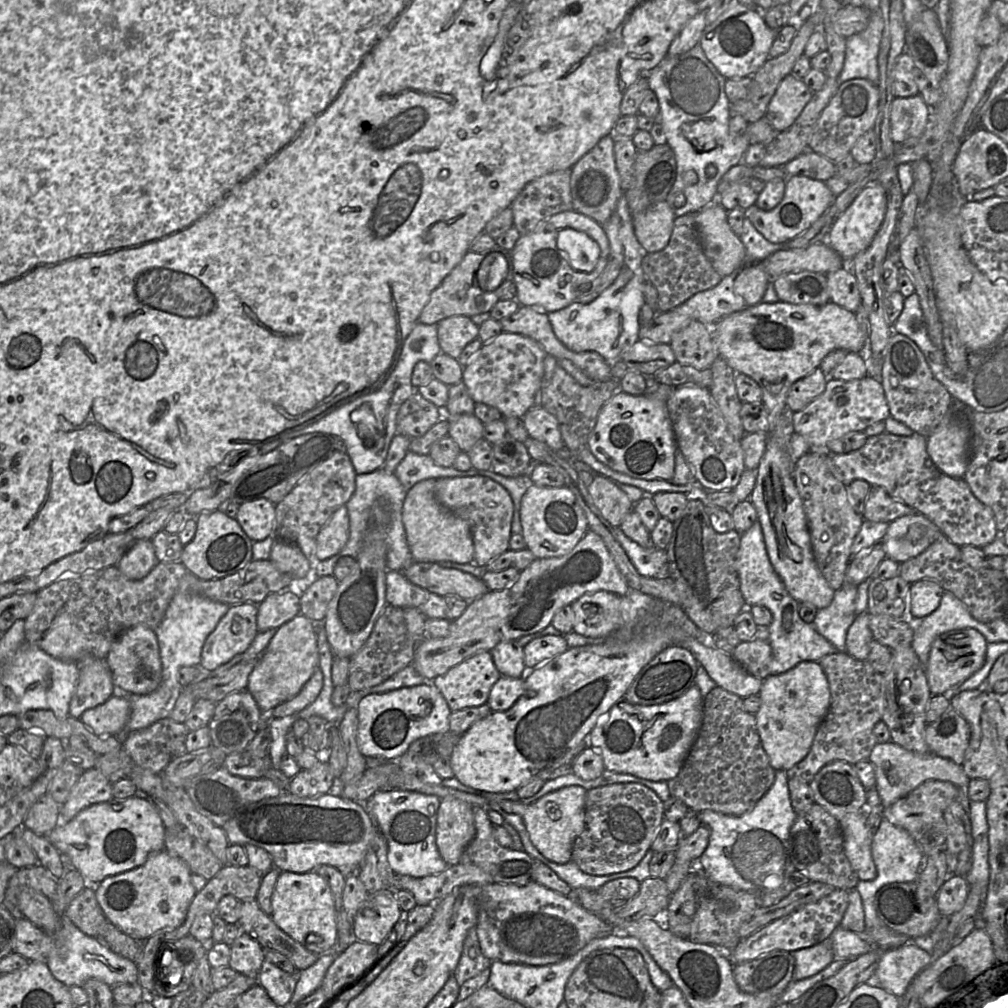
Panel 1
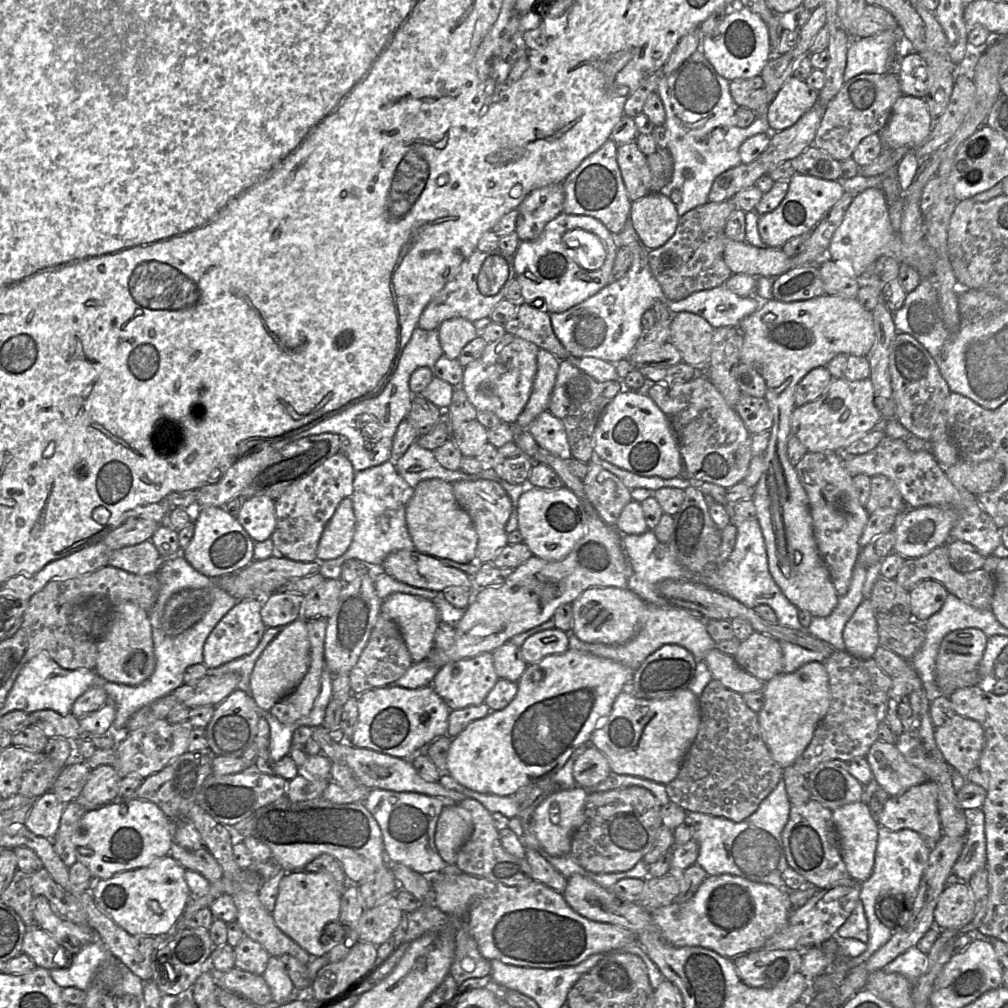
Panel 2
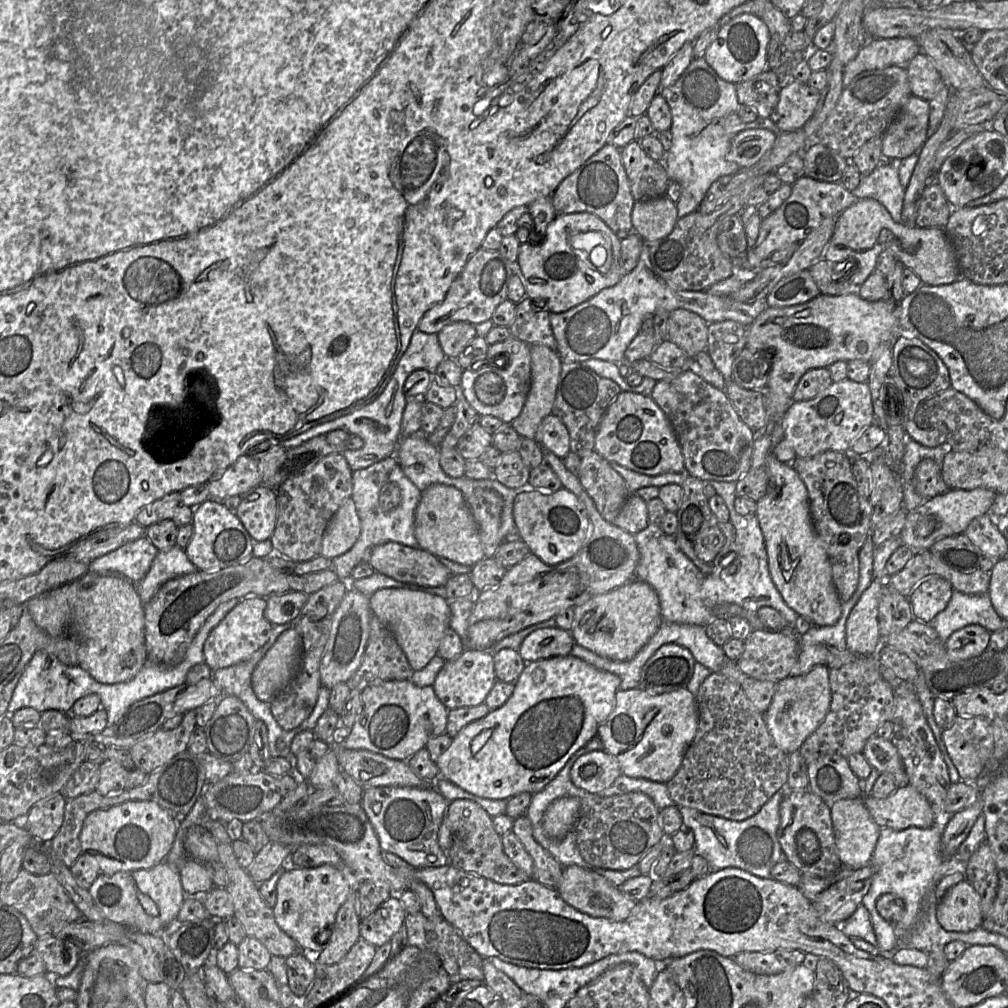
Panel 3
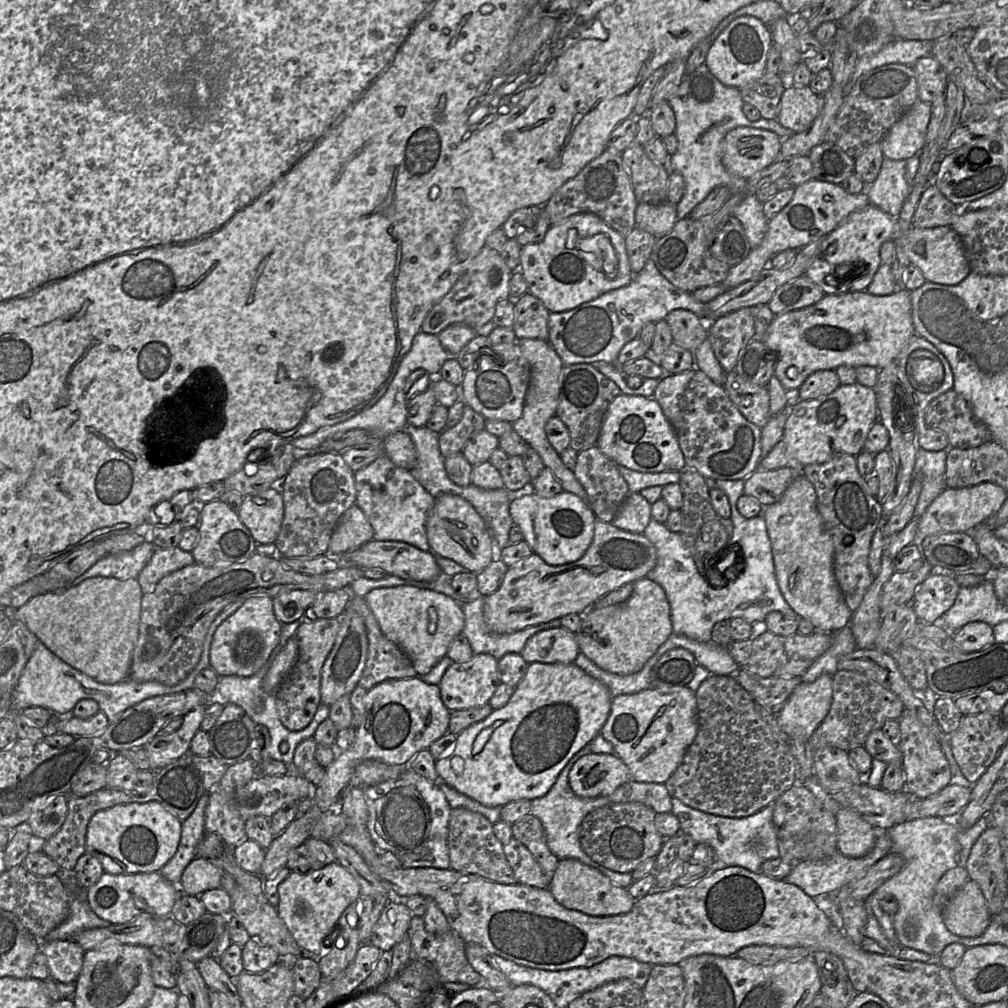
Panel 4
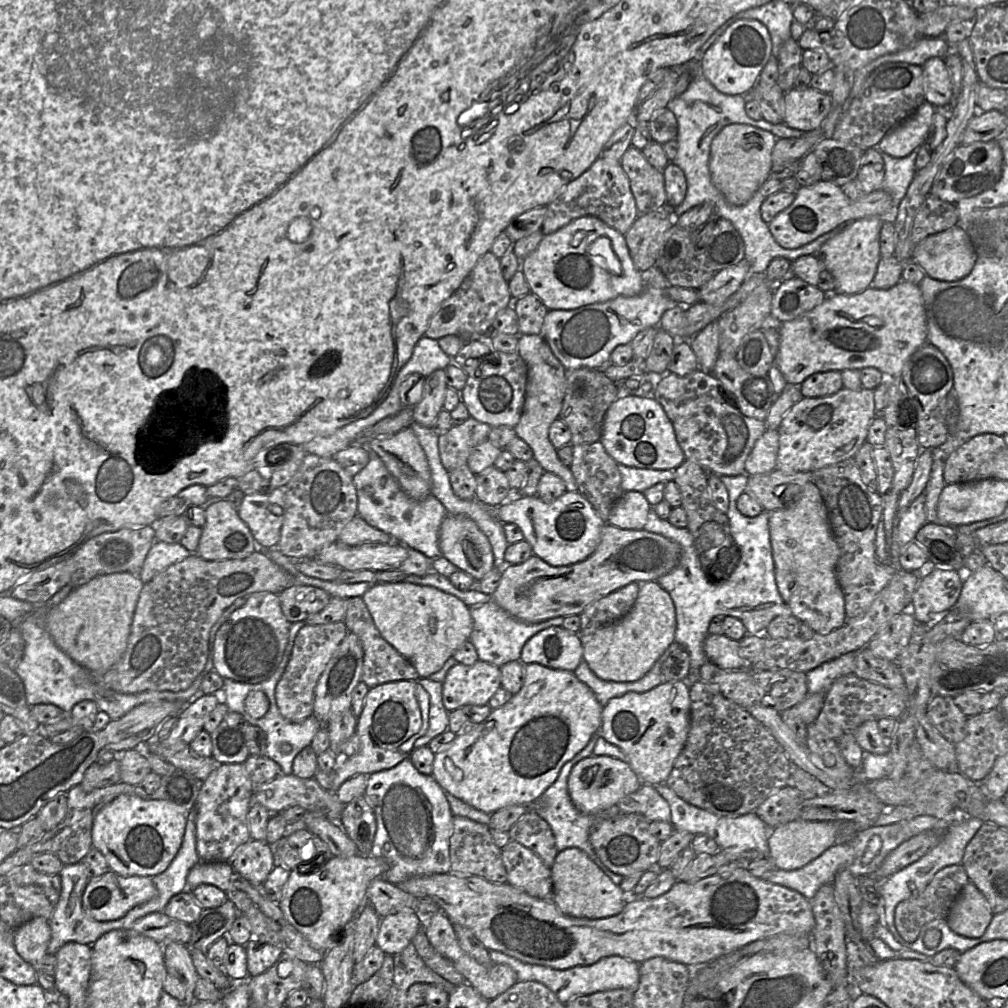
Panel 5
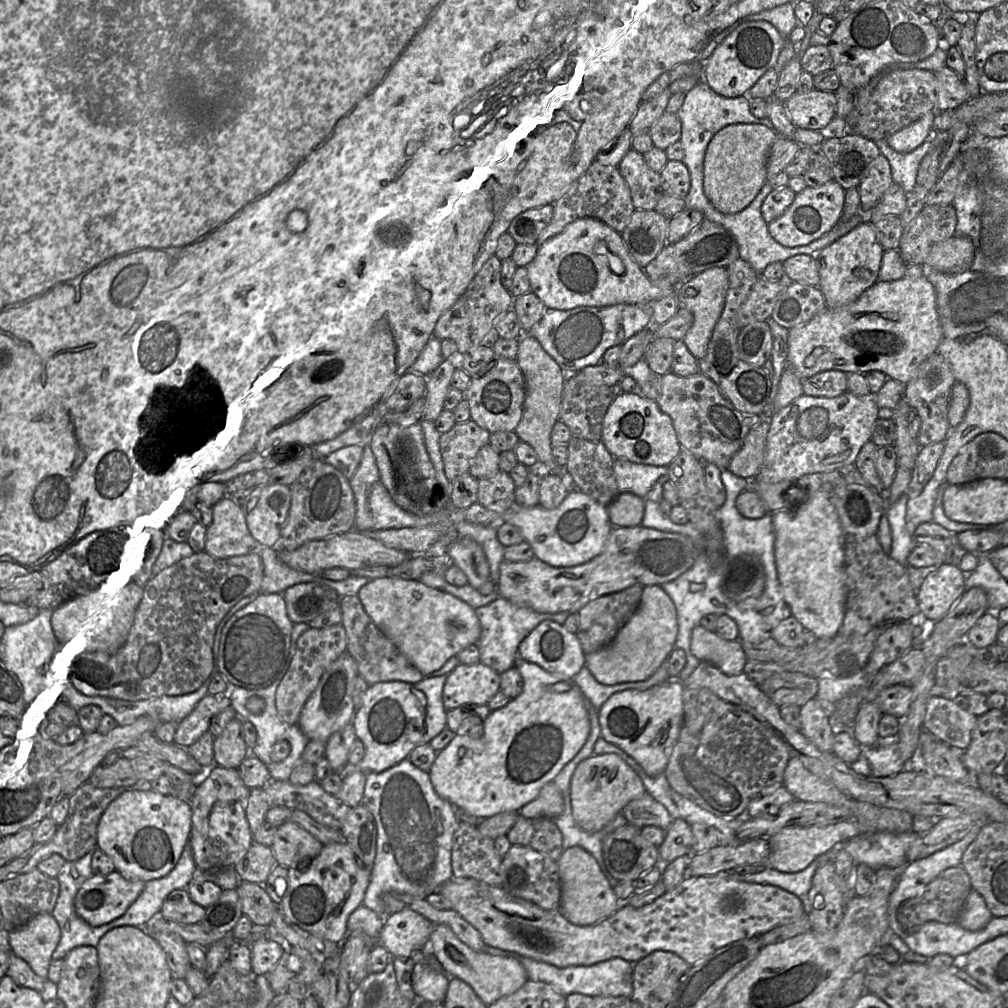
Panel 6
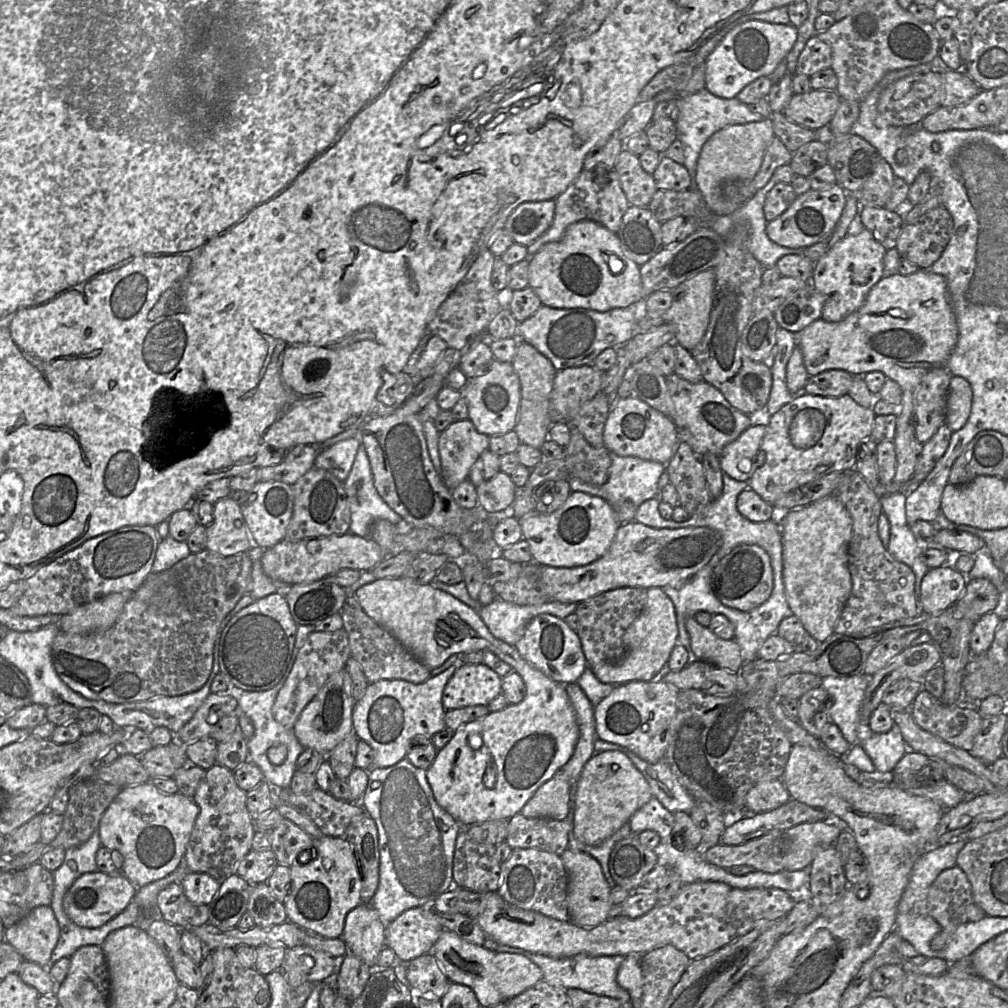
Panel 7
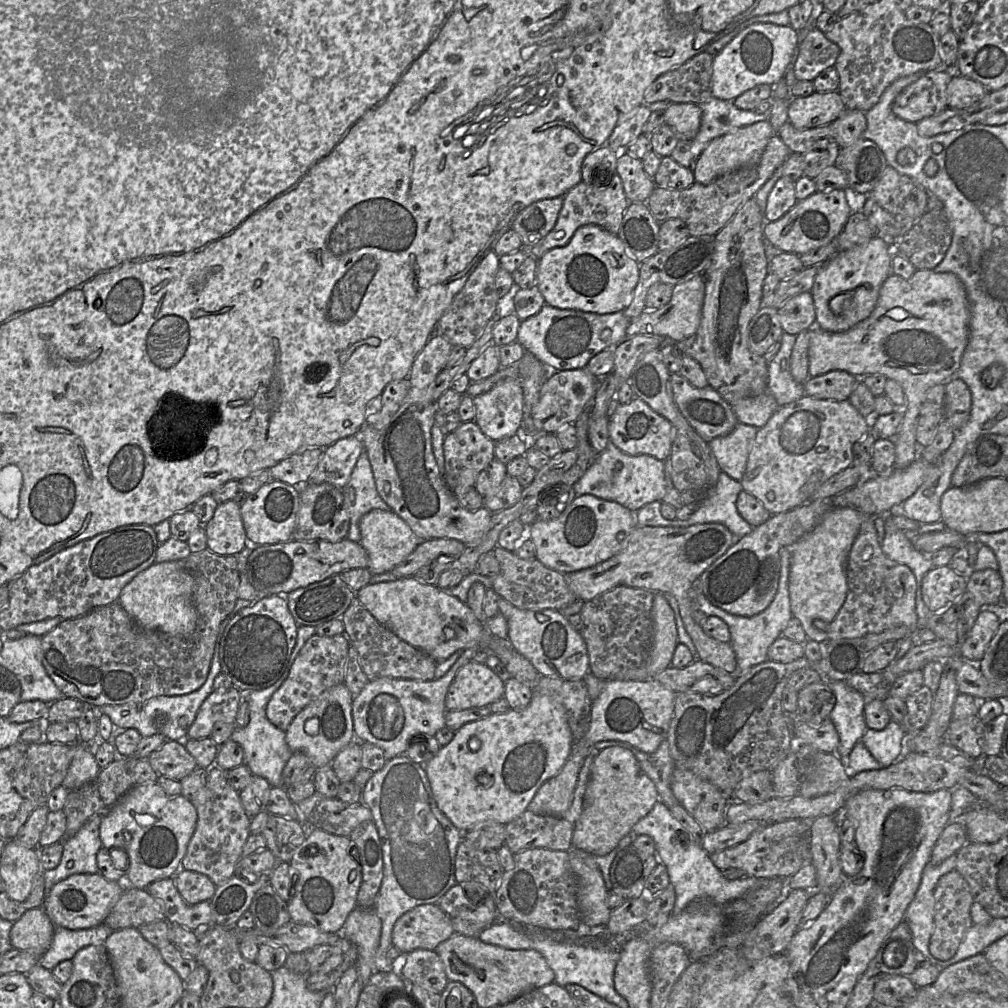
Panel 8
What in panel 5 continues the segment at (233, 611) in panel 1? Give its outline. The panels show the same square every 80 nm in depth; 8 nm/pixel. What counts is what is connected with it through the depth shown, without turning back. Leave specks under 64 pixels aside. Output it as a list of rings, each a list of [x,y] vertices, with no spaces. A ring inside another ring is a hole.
[[[253,593],[216,632],[213,646],[213,670],[223,679],[258,684],[268,679],[279,666],[289,639],[290,623],[284,616],[279,594]]]

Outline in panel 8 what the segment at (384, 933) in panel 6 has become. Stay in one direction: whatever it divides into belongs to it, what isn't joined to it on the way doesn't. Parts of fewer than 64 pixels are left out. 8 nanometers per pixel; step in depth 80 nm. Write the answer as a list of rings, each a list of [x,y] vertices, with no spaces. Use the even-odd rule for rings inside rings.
[[[423,904],[404,913],[392,931],[392,945],[407,954],[416,949],[435,950],[455,933],[451,918],[437,904]]]

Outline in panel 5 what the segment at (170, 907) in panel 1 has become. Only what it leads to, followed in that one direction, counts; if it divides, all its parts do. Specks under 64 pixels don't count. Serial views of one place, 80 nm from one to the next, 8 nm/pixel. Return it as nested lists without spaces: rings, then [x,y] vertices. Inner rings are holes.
[[[113,871],[91,878],[82,896],[82,907],[85,913],[96,921],[113,921],[124,917],[132,908],[146,903],[157,894],[151,877],[121,876]]]

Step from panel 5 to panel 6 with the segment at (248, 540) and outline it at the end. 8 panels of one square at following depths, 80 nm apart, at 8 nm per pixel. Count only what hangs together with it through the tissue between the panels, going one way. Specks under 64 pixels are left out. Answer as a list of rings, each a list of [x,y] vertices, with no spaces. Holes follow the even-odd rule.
[[[227,496],[212,506],[212,522],[206,527],[204,551],[216,558],[240,556],[255,551],[258,542],[250,534],[242,508]]]

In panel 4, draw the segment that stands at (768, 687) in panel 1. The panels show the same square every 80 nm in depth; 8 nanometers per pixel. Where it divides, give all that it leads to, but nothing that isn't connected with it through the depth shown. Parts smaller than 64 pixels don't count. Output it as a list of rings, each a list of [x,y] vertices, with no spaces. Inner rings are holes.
[[[822,674],[814,682],[802,682],[794,689],[776,715],[778,725],[789,737],[808,740],[825,719],[832,702],[832,677],[830,674]]]

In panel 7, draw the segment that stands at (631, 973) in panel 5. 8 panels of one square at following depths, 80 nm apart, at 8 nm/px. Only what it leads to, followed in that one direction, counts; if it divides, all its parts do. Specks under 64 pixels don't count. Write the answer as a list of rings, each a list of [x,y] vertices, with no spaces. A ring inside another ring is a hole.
[[[486,937],[483,946],[495,952],[516,953],[526,956],[542,970],[543,981],[562,990],[566,991],[569,988],[576,988],[591,994],[611,997],[624,1002],[629,1002],[631,999],[628,991],[620,987],[616,981],[618,969],[625,956],[590,956],[587,954],[577,954],[572,957],[553,958],[543,954],[532,953],[521,948],[500,944],[489,937]]]

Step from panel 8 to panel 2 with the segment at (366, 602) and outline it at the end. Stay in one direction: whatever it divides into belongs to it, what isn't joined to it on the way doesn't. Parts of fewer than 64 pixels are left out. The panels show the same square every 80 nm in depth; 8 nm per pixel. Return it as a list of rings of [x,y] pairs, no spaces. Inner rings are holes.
[[[393,593],[382,600],[380,614],[385,614],[397,624],[413,663],[427,659],[435,646],[434,636],[440,622],[437,607],[432,601],[411,594]]]

